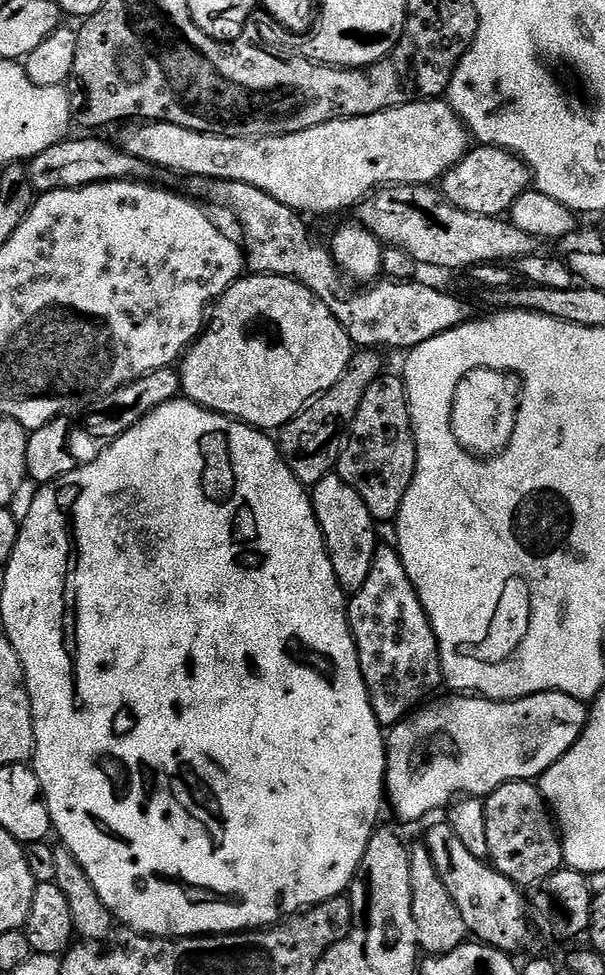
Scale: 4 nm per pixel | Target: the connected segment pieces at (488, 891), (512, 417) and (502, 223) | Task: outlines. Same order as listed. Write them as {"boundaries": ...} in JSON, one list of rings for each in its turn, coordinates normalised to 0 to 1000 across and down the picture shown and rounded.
{"boundaries":[[[[727,843],[709,851],[704,869],[717,880],[717,888],[724,888],[724,901],[731,901],[737,913],[744,913],[744,921],[750,921],[750,929],[757,929],[775,957],[795,968],[851,977],[851,972],[873,960],[876,931],[869,919],[860,916],[864,914],[812,885],[783,880],[783,876],[757,864],[757,855],[750,855],[739,843]]],[[[787,377],[772,382],[755,396],[747,413],[750,449],[788,470],[812,470],[843,453],[860,419],[863,395],[851,385],[820,382],[813,377]]],[[[658,189],[636,191],[595,206],[592,210],[592,229],[612,240],[625,243],[630,251],[663,254],[673,263],[684,265],[689,272],[709,271],[714,275],[769,275],[779,277],[788,271],[817,271],[821,269],[851,269],[864,263],[878,263],[888,257],[886,243],[856,236],[838,225],[825,222],[792,222],[757,215],[742,209],[719,192],[699,189]]]]}

